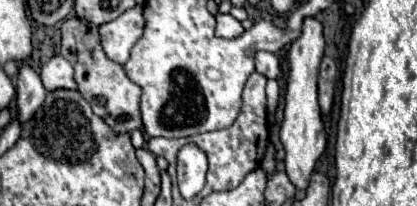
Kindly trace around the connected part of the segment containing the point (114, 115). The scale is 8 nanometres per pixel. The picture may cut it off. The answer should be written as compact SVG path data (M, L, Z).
M66 18L60 26L60 54L72 64L78 92L90 102L94 114L102 116L116 132L132 132L142 128L140 116L140 86L134 84L122 64L110 60L102 48L98 26L86 18Z

